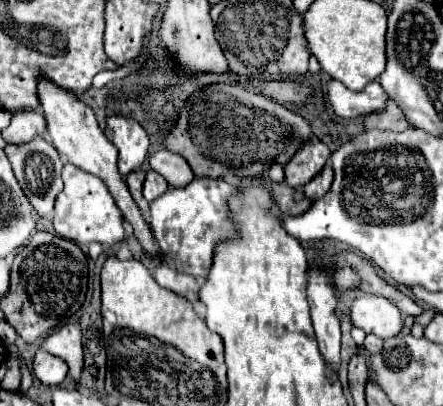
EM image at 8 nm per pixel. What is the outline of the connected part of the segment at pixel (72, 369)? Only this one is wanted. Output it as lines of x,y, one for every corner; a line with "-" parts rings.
67,323
59,331
47,335
41,347
51,355
63,359
69,365
69,375
79,381
83,371
83,343
79,323

